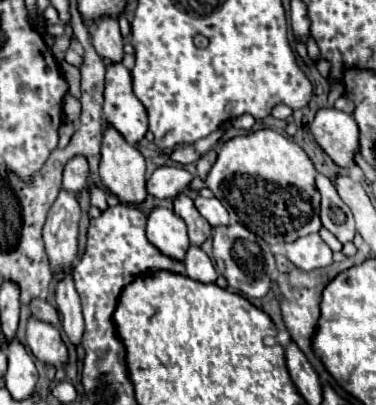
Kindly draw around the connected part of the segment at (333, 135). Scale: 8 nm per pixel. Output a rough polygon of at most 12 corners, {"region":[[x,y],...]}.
{"region":[[322,108],[310,132],[334,164],[348,168],[360,144],[350,114]]}

